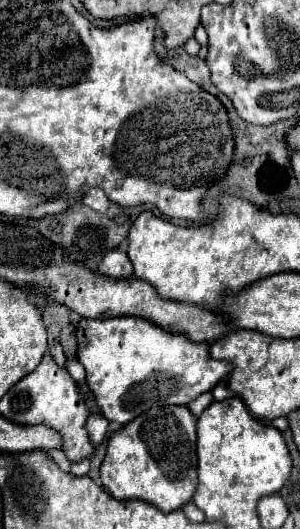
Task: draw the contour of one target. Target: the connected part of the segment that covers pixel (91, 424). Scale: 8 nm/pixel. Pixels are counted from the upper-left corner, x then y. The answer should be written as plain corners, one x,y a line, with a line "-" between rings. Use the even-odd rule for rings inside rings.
92,414
90,420
88,420
88,432
90,432
90,438
92,442
98,446
106,434
106,428
108,428
108,420
102,416
102,414

